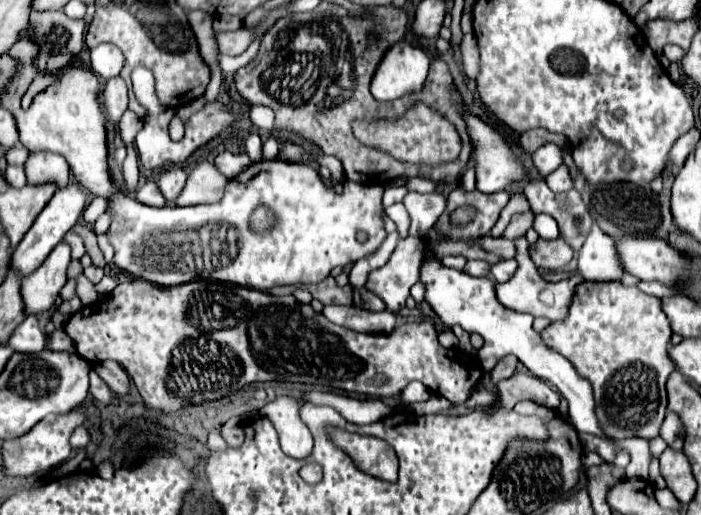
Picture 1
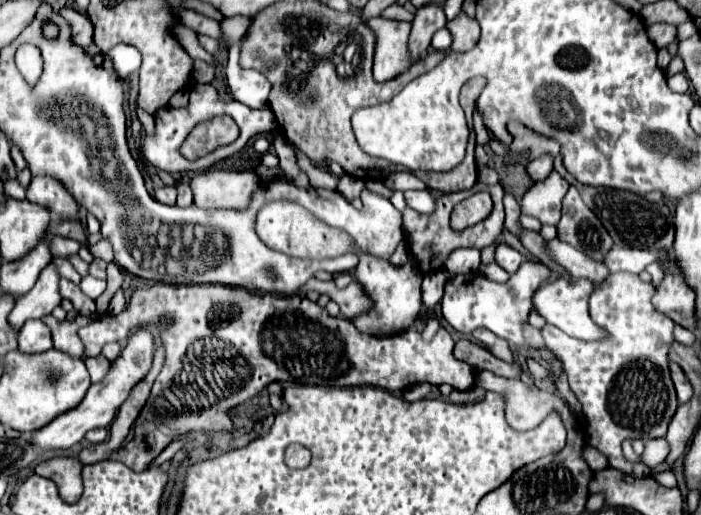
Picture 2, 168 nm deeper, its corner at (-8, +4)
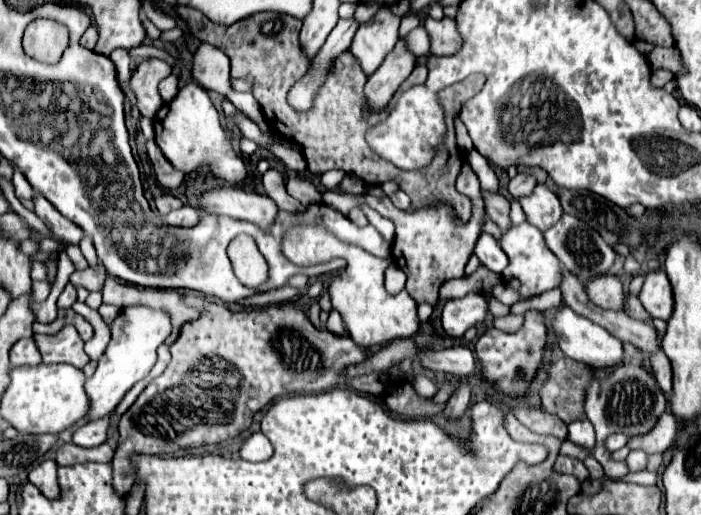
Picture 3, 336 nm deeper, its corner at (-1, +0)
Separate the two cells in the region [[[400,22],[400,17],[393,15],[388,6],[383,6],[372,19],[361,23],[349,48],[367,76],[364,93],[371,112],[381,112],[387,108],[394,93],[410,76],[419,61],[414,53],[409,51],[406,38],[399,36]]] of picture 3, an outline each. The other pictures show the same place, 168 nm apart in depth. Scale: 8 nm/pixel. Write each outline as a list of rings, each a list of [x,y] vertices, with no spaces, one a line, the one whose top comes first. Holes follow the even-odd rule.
[[[383,6],[372,19],[361,23],[349,50],[356,56],[365,76],[374,74],[396,46],[400,22],[400,17],[393,15],[388,6]]]
[[[400,37],[377,71],[365,82],[364,93],[371,112],[381,112],[387,108],[394,93],[410,76],[418,61],[409,51],[406,38]]]

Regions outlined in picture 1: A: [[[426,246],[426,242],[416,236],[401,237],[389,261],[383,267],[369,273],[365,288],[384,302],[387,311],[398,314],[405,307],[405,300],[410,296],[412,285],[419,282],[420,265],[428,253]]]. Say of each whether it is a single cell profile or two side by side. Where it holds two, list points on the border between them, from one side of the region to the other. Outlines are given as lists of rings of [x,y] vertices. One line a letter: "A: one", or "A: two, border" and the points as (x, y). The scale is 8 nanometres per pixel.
A: one

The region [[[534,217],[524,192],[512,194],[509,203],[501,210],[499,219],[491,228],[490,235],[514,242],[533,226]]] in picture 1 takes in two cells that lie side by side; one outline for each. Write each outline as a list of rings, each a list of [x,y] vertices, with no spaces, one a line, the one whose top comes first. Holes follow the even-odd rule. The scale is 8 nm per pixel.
[[[524,192],[512,194],[509,203],[501,210],[501,214],[494,227],[491,228],[490,235],[492,237],[502,237],[507,225],[511,222],[511,218],[522,213],[532,212],[531,204],[528,203],[527,196]]]
[[[532,212],[515,215],[514,218],[511,218],[511,222],[507,225],[504,233],[502,233],[502,238],[512,242],[520,239],[533,226],[534,217],[535,214]]]

